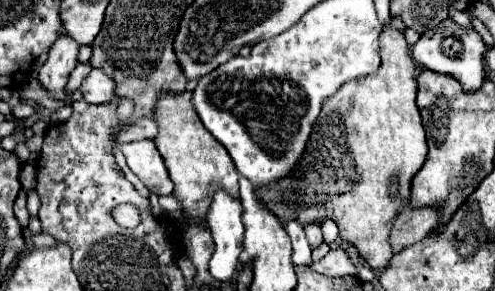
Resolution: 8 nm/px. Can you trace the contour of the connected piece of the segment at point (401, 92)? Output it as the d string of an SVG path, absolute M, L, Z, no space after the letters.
M392 17L390 23L382 29L382 63L378 71L362 79L348 81L338 89L338 93L326 97L326 101L322 103L322 113L318 115L318 121L314 121L314 133L310 133L310 141L306 143L306 149L298 165L294 167L294 173L290 173L290 177L284 177L282 181L276 181L274 185L254 187L254 195L258 197L258 201L262 201L262 205L266 205L266 209L270 209L282 221L282 225L290 221L298 221L300 225L322 225L324 219L334 219L340 229L340 239L354 245L360 257L374 271L384 271L388 267L388 261L392 259L392 247L388 243L388 237L394 217L400 213L404 203L408 205L410 181L414 173L420 171L428 155L426 131L422 127L420 111L416 107L416 65L410 57L404 29L406 25L398 21L398 17Z

